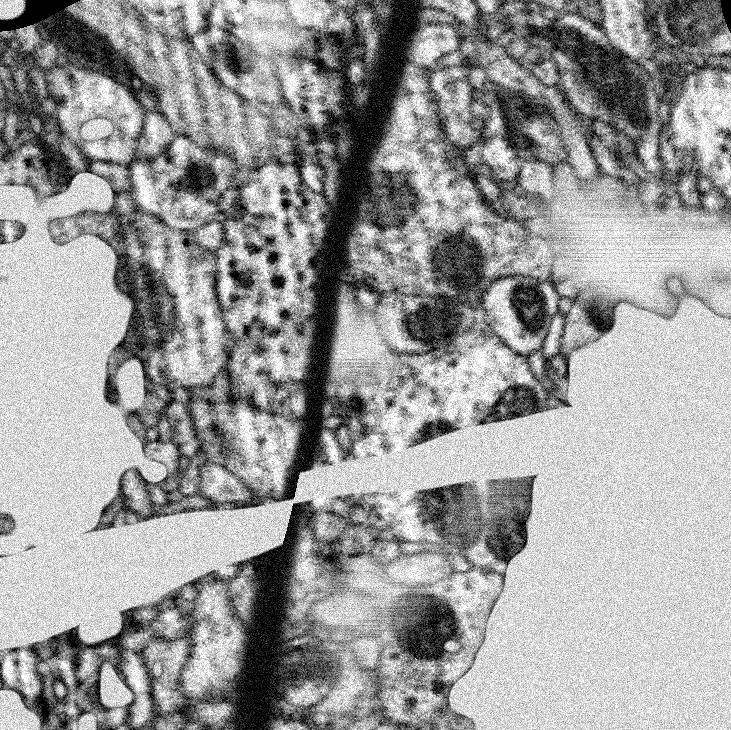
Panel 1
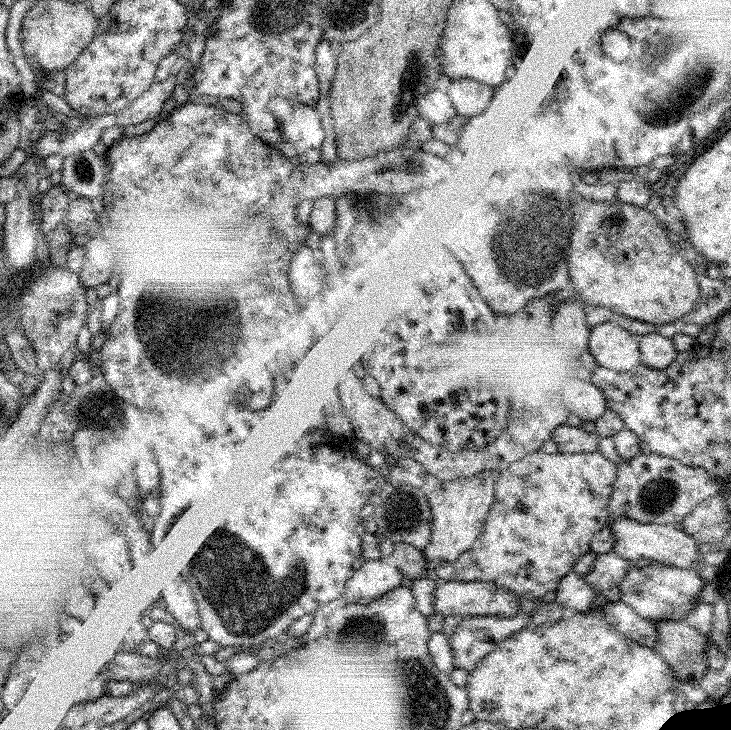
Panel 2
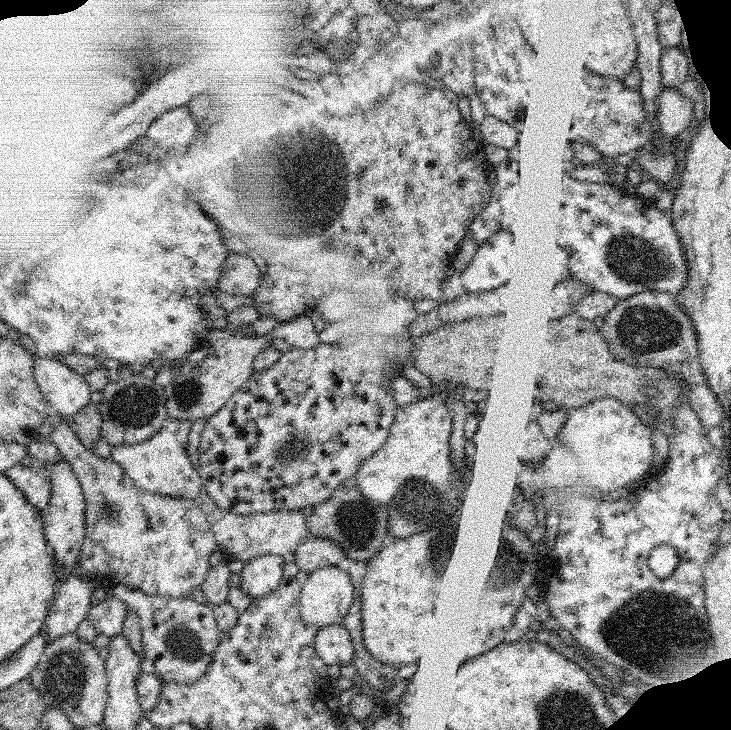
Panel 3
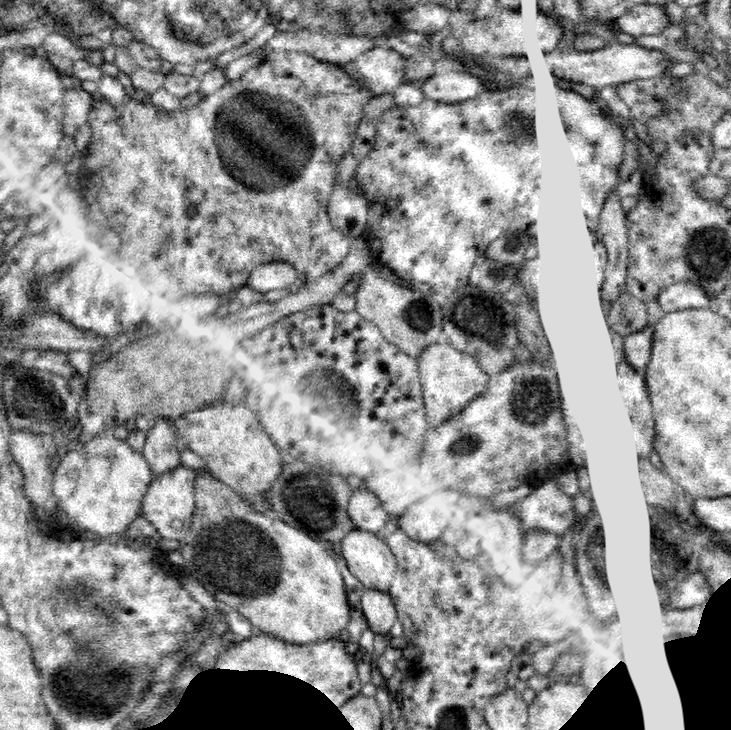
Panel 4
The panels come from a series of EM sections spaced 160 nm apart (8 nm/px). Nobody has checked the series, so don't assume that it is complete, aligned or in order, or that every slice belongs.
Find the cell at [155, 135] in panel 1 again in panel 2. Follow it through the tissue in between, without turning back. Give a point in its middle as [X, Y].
[469, 97]

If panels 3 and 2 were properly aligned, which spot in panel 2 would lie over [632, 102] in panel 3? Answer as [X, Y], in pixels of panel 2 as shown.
[134, 11]

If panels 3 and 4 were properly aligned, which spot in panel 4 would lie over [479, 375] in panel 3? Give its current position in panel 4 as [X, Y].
[151, 400]

